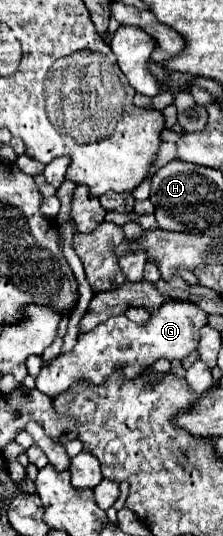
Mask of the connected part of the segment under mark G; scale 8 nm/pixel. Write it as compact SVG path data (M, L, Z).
M164 300L156 312L150 314L146 324L130 322L126 316L110 316L106 322L98 324L92 332L80 334L74 348L66 353L56 356L52 362L42 366L36 388L54 398L66 392L80 380L88 380L90 384L104 384L106 378L120 370L126 380L134 380L136 376L144 374L158 358L166 360L182 360L198 344L198 328L206 324L206 314L198 304L190 304L186 300Z

